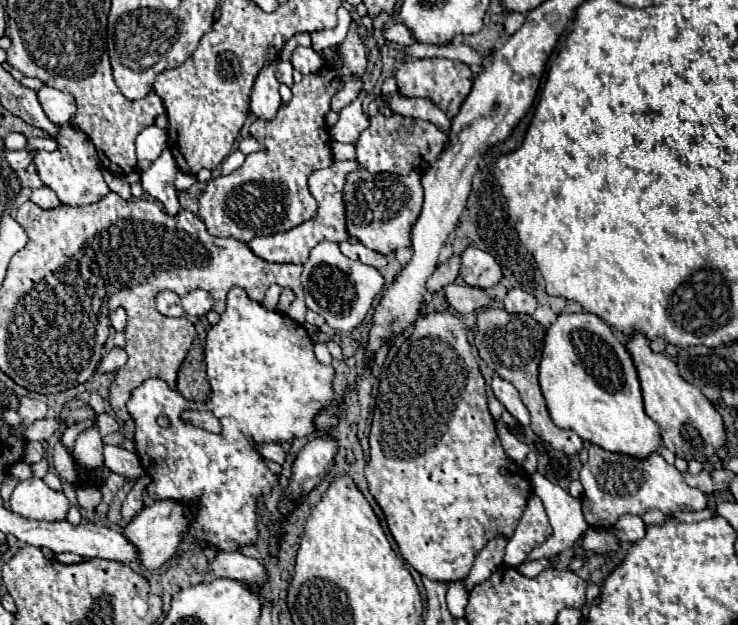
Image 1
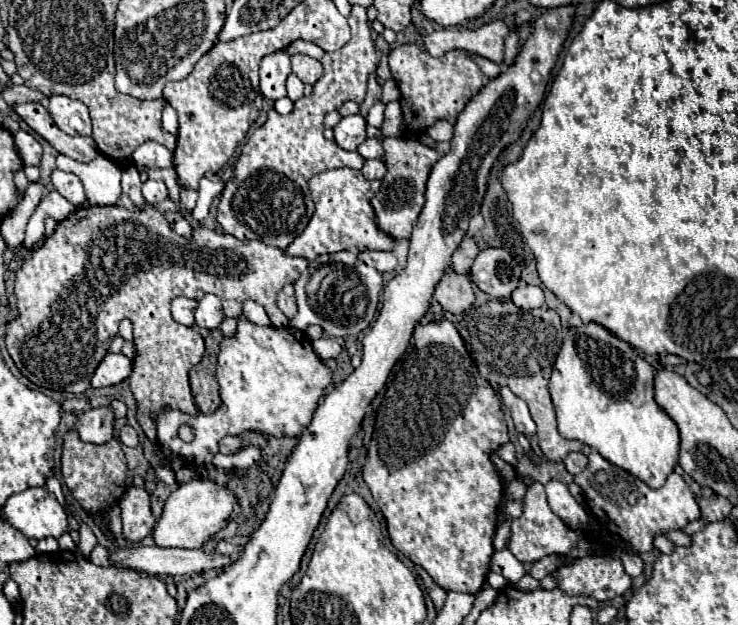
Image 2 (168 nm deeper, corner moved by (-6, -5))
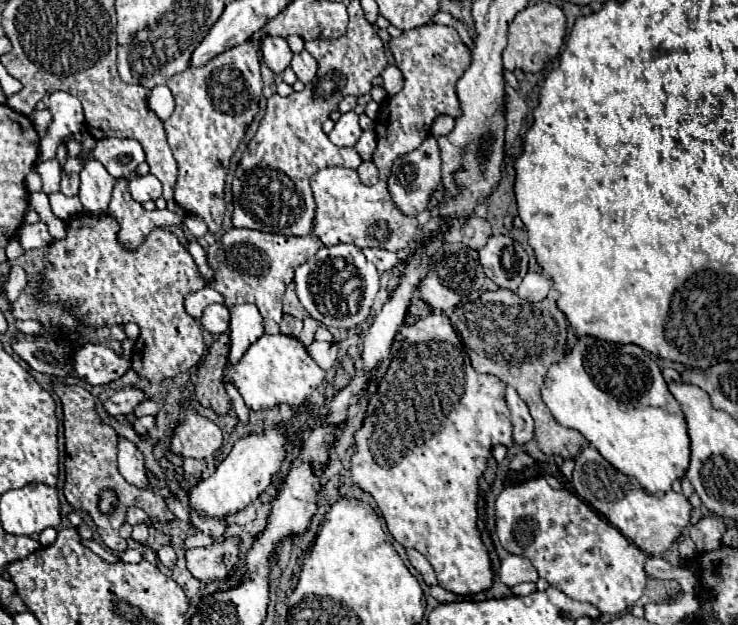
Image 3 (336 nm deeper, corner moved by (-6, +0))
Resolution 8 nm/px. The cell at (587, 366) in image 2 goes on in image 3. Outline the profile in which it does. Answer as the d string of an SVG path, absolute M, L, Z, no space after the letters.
M579 337L577 345L565 355L565 359L549 367L541 397L557 423L579 431L605 461L609 461L623 475L633 477L647 493L663 495L677 479L685 477L689 467L689 435L685 415L673 399L659 365L641 347L607 343L595 337Z

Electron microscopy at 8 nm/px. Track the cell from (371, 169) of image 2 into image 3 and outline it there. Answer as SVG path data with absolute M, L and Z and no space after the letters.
M371 161L361 163L361 167L357 167L357 175L359 175L363 185L375 185L377 183L377 167Z

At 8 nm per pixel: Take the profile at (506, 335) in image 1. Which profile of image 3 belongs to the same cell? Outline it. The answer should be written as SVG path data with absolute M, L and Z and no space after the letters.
M509 289L485 291L477 301L459 303L451 315L451 323L463 341L473 369L495 375L519 391L535 421L535 441L539 449L545 455L573 459L585 443L583 435L559 425L541 401L541 385L547 375L545 365L553 365L553 361L561 361L567 355L567 319L557 309L555 299L547 297L539 303L529 303Z

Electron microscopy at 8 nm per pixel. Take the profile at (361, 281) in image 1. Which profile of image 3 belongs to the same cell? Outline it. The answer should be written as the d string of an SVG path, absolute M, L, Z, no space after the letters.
M339 243L319 249L311 261L297 267L295 285L299 301L313 319L321 321L325 327L355 327L361 325L371 311L379 291L379 273L359 247Z

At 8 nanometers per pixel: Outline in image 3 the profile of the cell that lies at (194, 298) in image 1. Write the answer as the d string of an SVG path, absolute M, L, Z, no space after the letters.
M209 305L203 311L201 325L211 333L211 335L221 335L229 331L229 311L225 305Z

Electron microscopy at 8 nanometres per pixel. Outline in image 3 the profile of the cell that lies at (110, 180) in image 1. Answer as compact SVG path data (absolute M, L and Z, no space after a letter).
M121 177L115 183L113 197L109 203L109 215L119 223L119 239L127 251L137 249L143 239L157 227L181 225L185 221L183 215L177 215L168 209L145 211L141 203L137 203L127 189L127 179Z

